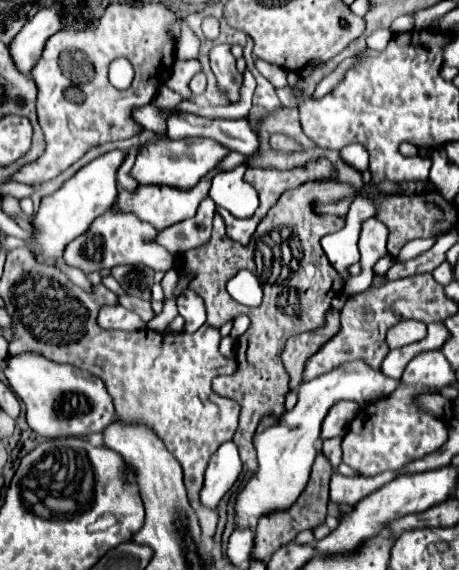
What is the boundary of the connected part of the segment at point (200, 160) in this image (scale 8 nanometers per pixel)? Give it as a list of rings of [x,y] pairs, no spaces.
[[[166,133],[158,139],[140,145],[136,155],[136,165],[132,169],[132,177],[138,179],[140,185],[144,183],[164,183],[170,187],[194,187],[200,177],[212,171],[226,155],[230,153],[228,147],[220,145],[214,139],[194,137],[194,139],[170,139]]]

